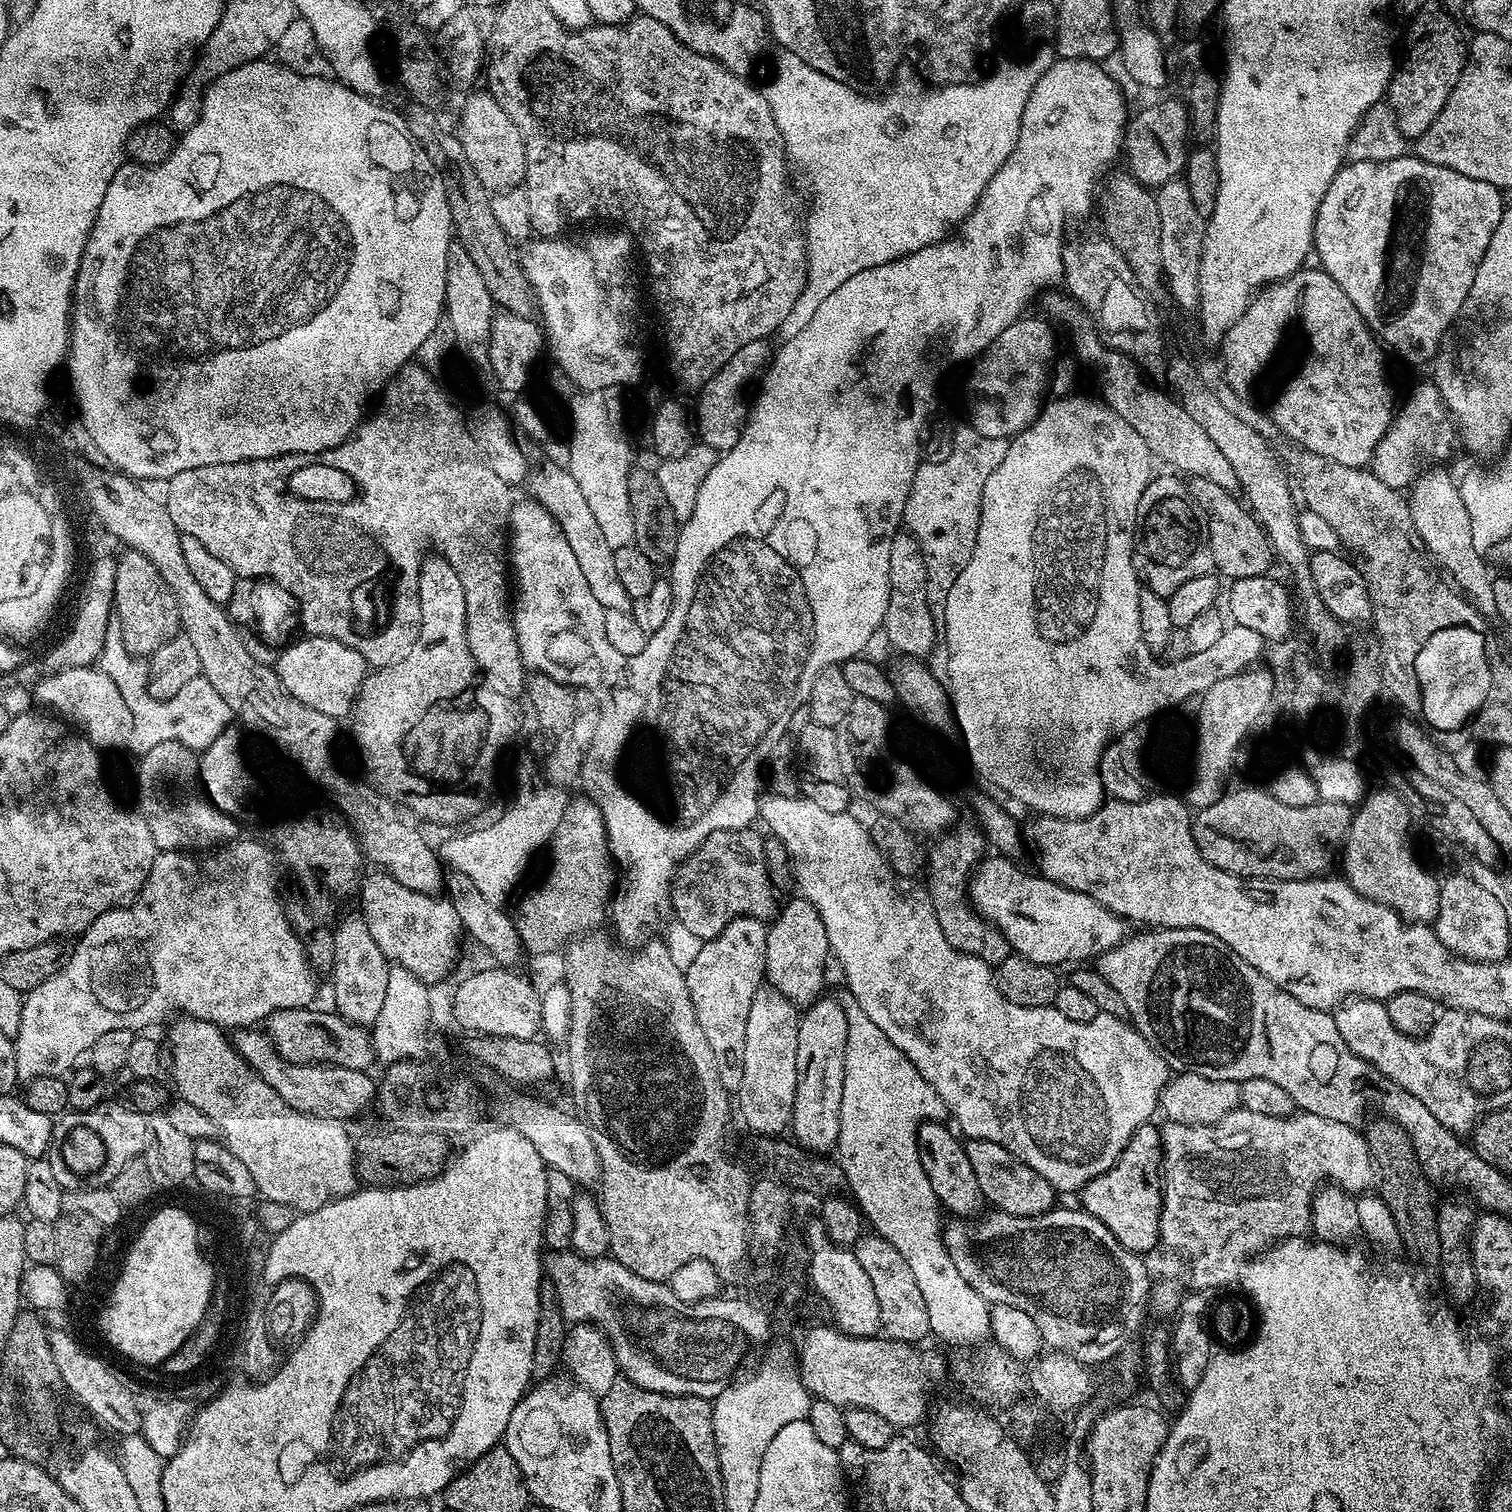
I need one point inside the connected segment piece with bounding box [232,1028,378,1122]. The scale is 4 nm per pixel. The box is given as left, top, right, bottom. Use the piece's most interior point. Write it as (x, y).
(322, 1090)

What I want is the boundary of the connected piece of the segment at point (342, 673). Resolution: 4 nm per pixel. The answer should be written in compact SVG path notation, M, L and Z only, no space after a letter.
M308 636L303 639L297 644L289 643L283 649L285 652L281 651L277 655L274 665L277 678L291 696L298 698L298 702L314 710L322 710L322 714L333 718L341 718L347 712L349 715L366 679L366 665L362 654L325 636Z

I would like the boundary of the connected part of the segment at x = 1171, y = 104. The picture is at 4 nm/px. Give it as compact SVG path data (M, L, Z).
M1168 98L1166 100L1162 100L1152 106L1148 106L1142 109L1133 119L1132 117L1129 119L1127 126L1125 127L1124 138L1122 141L1122 150L1124 153L1124 159L1126 158L1126 162L1128 166L1126 166L1127 171L1131 176L1135 177L1141 185L1149 188L1157 188L1163 185L1166 181L1175 179L1184 169L1184 166L1187 164L1187 153L1188 153L1188 145L1186 146L1187 140L1190 140L1191 133L1191 111L1187 106L1187 103L1183 99L1176 98Z

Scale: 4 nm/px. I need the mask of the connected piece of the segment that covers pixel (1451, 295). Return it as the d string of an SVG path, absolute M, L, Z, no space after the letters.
M1405 154L1387 160L1386 162L1370 162L1369 160L1354 160L1345 163L1330 182L1326 194L1316 211L1316 229L1312 235L1314 241L1314 256L1317 256L1319 267L1346 290L1346 298L1354 302L1358 314L1367 322L1368 327L1389 349L1393 348L1404 360L1412 364L1424 364L1433 359L1441 351L1440 339L1448 332L1452 323L1457 323L1464 308L1470 286L1474 282L1474 274L1486 254L1486 246L1490 246L1490 238L1502 218L1506 201L1503 200L1501 189L1490 186L1490 182L1482 182L1478 178L1466 178L1466 174L1458 174L1449 168L1434 166L1422 162L1414 154Z

